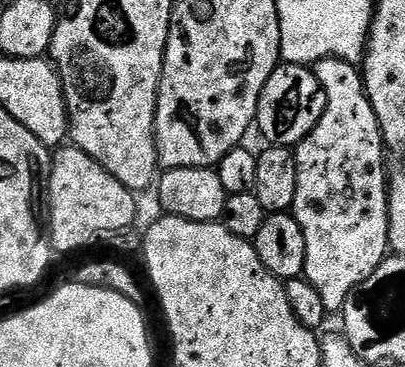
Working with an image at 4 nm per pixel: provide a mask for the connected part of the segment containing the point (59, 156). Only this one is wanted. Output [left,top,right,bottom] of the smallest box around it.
[47,146,134,253]

